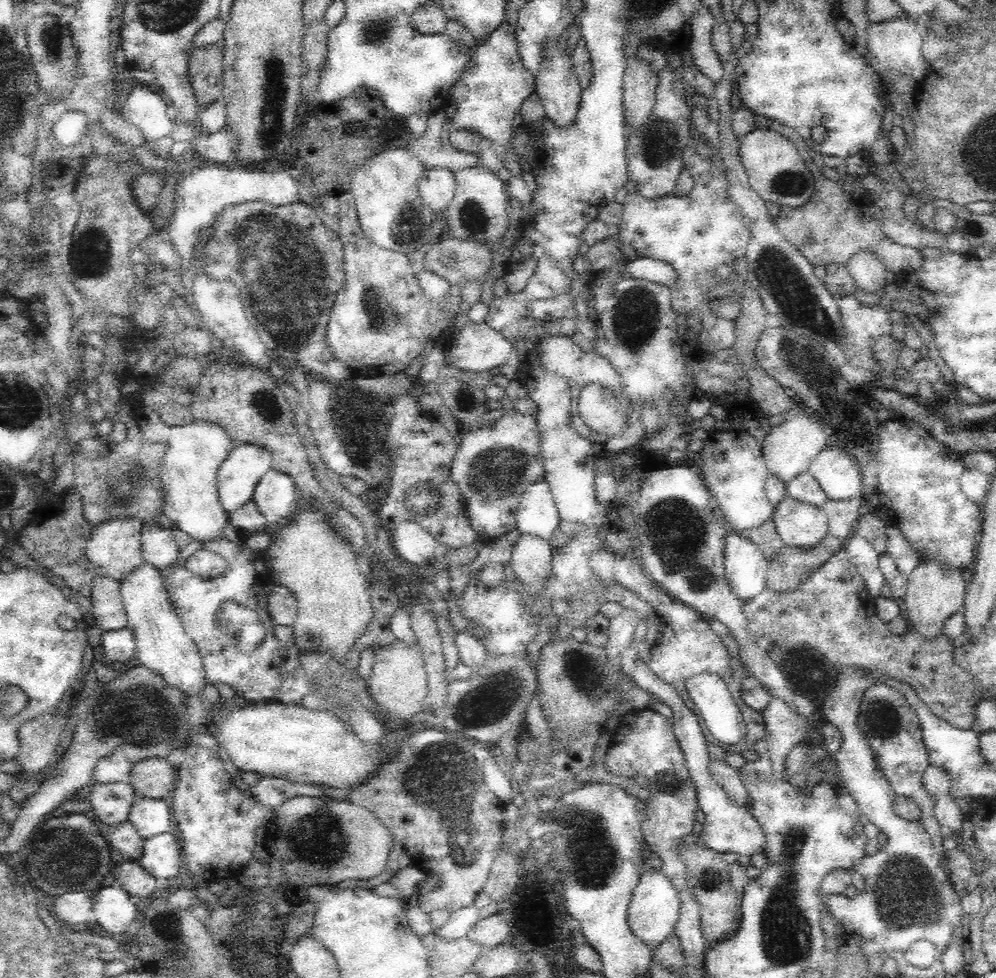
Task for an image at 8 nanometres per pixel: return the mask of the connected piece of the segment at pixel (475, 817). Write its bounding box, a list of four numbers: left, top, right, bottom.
[347,726,505,914]

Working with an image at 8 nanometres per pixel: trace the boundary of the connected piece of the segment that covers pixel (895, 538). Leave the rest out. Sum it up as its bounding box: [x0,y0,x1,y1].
[886,523,919,575]

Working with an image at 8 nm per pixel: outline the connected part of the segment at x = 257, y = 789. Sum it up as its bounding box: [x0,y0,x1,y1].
[248,776,323,810]

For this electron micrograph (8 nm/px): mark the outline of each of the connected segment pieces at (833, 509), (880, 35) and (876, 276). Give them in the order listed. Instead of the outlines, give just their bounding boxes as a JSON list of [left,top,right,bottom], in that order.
[[821,499,864,540],[864,17,929,84],[845,251,887,294]]

